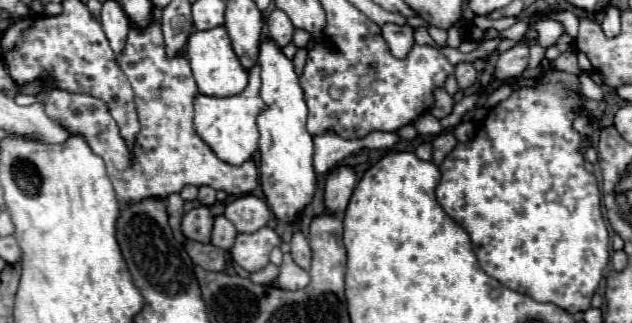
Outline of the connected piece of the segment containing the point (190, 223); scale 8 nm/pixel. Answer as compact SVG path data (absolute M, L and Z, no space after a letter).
M198 206L184 214L182 218L182 234L190 240L196 242L210 242L210 232L212 232L212 214L206 206Z

